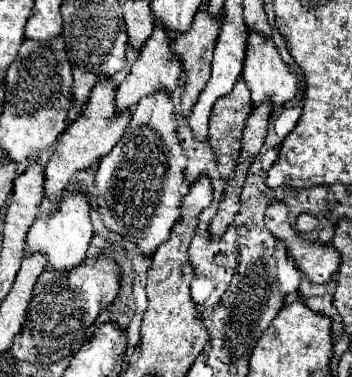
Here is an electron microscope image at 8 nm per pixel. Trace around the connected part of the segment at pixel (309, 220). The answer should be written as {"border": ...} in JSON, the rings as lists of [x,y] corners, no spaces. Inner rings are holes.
{"border":[[[300,215],[300,219],[296,221],[296,229],[300,233],[310,233],[318,227],[318,219],[314,215]]]}

